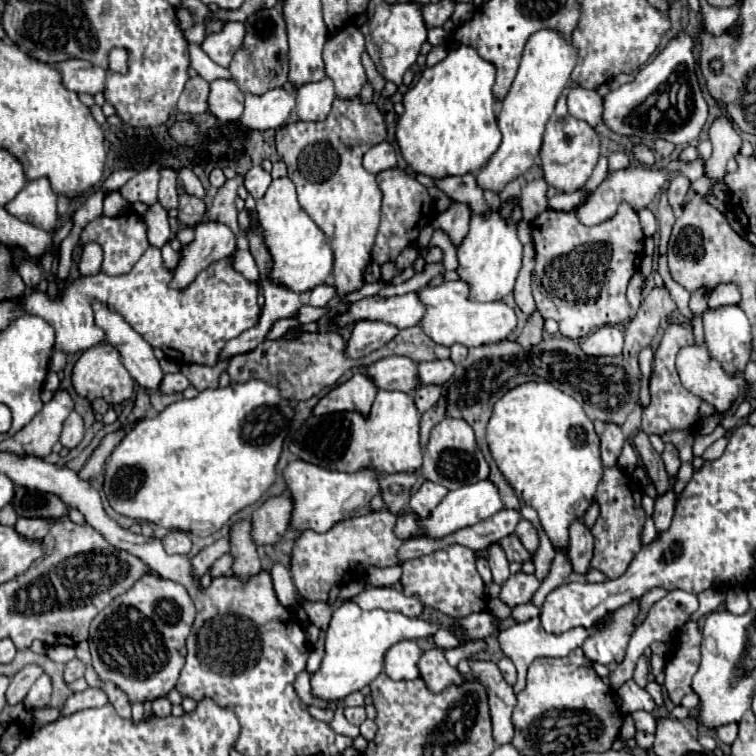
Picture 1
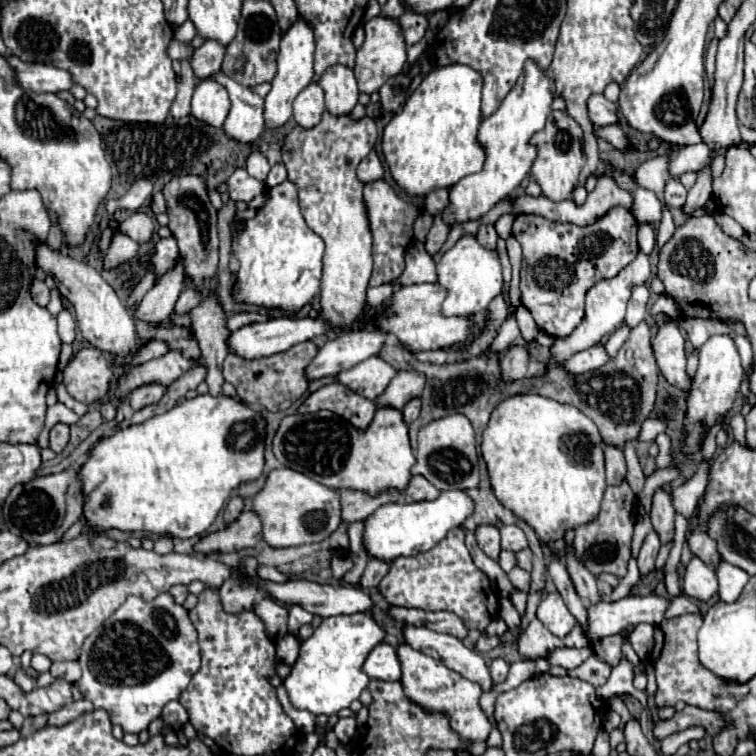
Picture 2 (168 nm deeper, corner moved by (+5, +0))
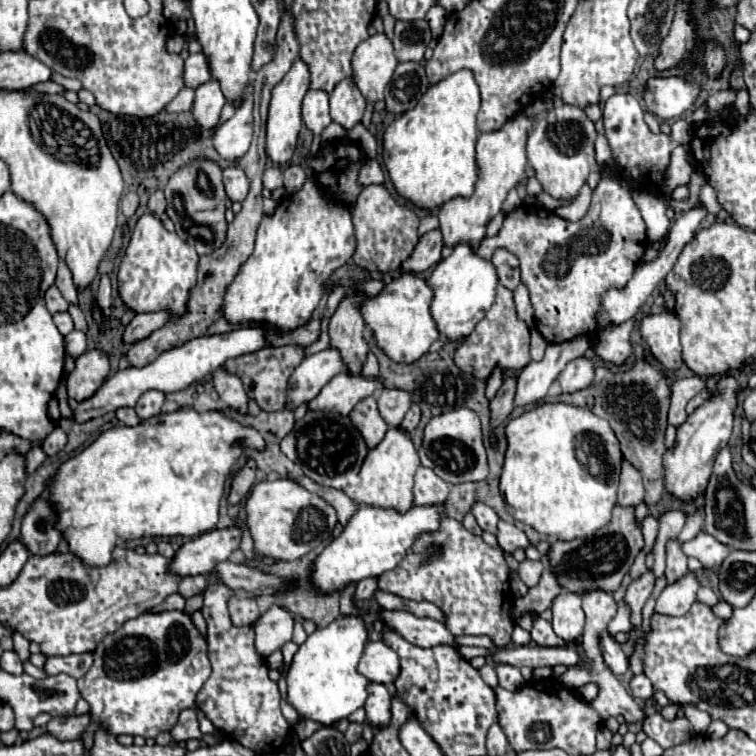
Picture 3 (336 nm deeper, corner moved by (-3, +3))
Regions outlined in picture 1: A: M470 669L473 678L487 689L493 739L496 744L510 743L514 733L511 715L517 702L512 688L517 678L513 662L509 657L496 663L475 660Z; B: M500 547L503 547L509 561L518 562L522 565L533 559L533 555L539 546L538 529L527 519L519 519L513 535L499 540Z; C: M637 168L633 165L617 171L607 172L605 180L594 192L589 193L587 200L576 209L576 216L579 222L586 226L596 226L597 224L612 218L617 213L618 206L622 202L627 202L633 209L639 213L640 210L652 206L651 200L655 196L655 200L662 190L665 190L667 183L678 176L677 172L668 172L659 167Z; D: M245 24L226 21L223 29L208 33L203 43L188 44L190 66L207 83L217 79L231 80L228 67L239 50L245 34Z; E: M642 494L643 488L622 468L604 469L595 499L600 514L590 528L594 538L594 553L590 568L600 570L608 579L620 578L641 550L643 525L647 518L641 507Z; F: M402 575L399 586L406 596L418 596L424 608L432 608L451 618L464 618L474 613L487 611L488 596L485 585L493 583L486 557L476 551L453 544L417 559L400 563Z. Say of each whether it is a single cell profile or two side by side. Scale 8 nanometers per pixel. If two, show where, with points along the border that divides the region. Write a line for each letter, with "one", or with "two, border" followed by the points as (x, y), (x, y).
A: two, border (496, 662), (502, 677), (512, 686)
B: two, border (513, 535), (518, 538), (520, 543), (532, 555)
C: one
D: two, border (201, 43), (201, 48), (214, 61), (227, 68)
E: one
F: two, border (477, 556), (475, 558), (475, 569), (485, 584)

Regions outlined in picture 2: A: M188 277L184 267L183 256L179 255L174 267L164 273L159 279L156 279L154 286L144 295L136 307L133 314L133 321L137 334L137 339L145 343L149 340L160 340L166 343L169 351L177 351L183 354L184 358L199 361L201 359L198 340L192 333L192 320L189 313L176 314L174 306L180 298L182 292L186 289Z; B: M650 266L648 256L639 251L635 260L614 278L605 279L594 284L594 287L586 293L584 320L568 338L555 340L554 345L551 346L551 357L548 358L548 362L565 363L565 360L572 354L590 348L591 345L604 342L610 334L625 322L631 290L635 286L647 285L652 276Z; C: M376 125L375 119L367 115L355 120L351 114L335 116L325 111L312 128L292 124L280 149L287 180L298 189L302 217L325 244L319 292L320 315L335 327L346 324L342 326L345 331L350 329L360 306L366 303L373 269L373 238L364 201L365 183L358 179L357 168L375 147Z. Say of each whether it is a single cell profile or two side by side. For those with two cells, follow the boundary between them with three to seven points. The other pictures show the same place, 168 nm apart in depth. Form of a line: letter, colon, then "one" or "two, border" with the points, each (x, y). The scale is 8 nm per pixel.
A: two, border (172, 311), (166, 321), (152, 322), (133, 317)
B: one
C: one

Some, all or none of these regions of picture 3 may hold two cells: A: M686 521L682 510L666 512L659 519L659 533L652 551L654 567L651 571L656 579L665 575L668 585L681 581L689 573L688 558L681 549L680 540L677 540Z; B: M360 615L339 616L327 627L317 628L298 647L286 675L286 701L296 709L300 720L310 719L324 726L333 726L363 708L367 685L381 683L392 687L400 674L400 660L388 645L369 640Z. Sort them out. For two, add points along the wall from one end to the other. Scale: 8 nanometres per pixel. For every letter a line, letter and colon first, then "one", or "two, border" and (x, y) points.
A: two, border (676, 540), (671, 540), (665, 546), (665, 574)
B: two, border (369, 640), (364, 645), (356, 669), (370, 682)

